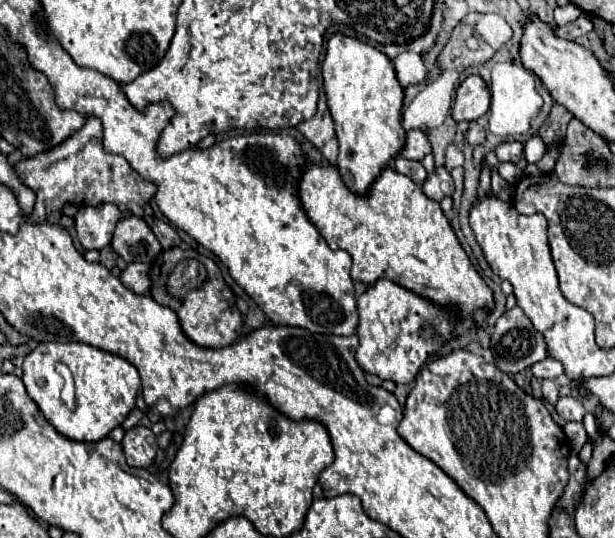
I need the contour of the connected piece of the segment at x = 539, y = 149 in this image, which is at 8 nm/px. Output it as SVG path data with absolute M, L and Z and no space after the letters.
M532 136L526 144L524 144L524 158L526 162L538 162L546 152L546 144L542 138Z

